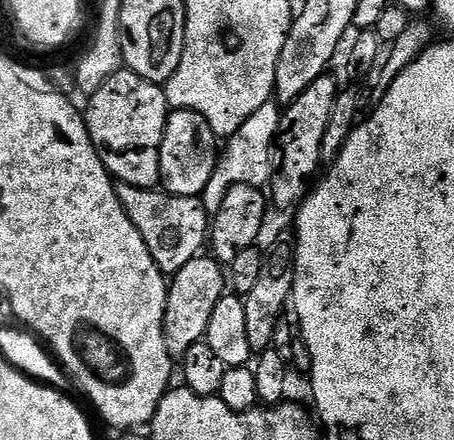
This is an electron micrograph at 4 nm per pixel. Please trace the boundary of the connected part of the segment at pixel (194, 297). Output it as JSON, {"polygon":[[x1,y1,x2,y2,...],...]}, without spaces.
{"polygon":[[200,255,177,271,169,286,168,309,165,311,165,340,174,357,183,357,188,349,206,338,215,305,227,291,224,268,216,259]]}

